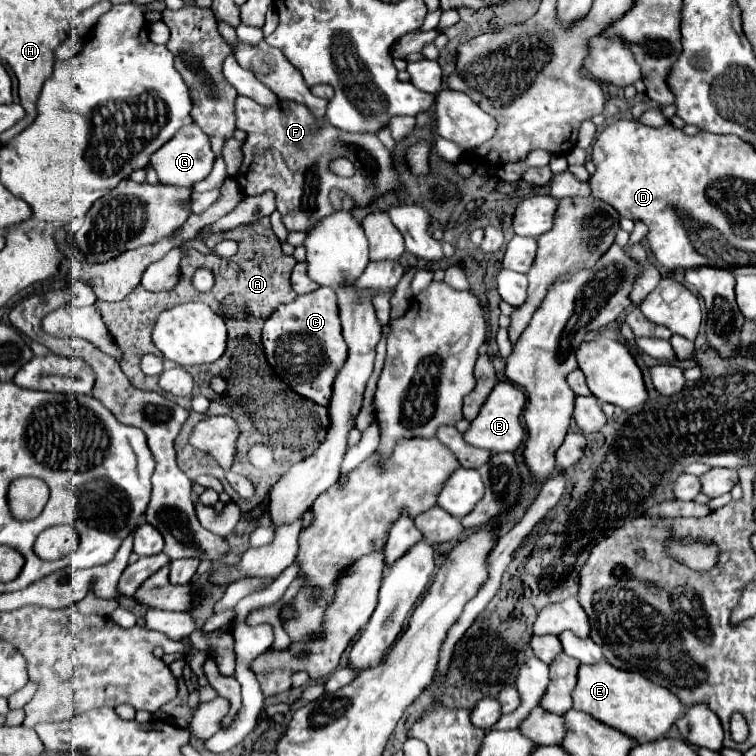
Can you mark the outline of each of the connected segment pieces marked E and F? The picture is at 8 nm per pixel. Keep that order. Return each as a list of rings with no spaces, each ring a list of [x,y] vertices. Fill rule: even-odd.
[[[601,661],[599,665],[579,667],[577,687],[573,691],[573,709],[589,713],[591,717],[607,723],[613,729],[619,729],[621,733],[627,733],[639,743],[649,743],[665,737],[677,719],[687,711],[687,707],[661,685],[655,685],[641,673],[619,671],[607,661]]]
[[[241,95],[241,97],[237,97],[235,113],[237,113],[237,129],[247,131],[247,139],[245,139],[245,143],[243,143],[245,159],[243,159],[243,165],[241,165],[239,173],[237,173],[239,189],[241,189],[243,193],[249,193],[250,196],[257,196],[267,190],[273,191],[273,193],[277,195],[277,209],[279,209],[281,215],[283,215],[283,225],[285,225],[287,231],[307,231],[307,229],[311,229],[319,219],[327,217],[327,213],[333,213],[333,207],[331,207],[331,203],[329,203],[329,189],[333,189],[333,187],[347,187],[347,193],[355,199],[357,205],[367,205],[367,203],[371,203],[371,199],[373,199],[375,195],[385,193],[385,191],[391,191],[391,189],[397,189],[397,185],[399,185],[399,183],[397,183],[395,169],[393,169],[393,163],[391,163],[391,157],[389,157],[389,151],[387,151],[385,145],[379,141],[379,137],[373,135],[373,133],[347,133],[347,131],[335,129],[335,127],[327,121],[327,117],[319,117],[319,119],[317,119],[317,117],[303,105],[303,103],[297,103],[297,101],[277,101],[275,105],[265,107],[265,105],[259,105],[257,101],[251,101],[251,97],[243,97],[243,95]],[[343,155],[347,155],[347,159],[351,159],[351,161],[357,165],[357,173],[355,173],[355,177],[351,177],[351,179],[339,177],[339,175],[331,173],[331,169],[329,169],[331,161],[333,161],[335,157],[343,157]]]

